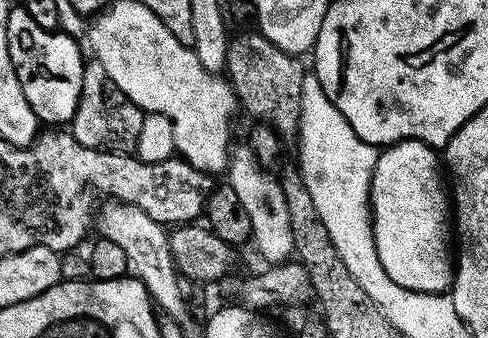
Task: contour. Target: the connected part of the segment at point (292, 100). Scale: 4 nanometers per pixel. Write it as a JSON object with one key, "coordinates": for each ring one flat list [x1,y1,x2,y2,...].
{"coordinates":[[240,35,228,45,226,78,232,85,236,102,253,116,253,120,266,123,285,141,295,140,300,130,302,113,302,81,306,68,297,56,278,49,265,35]]}

